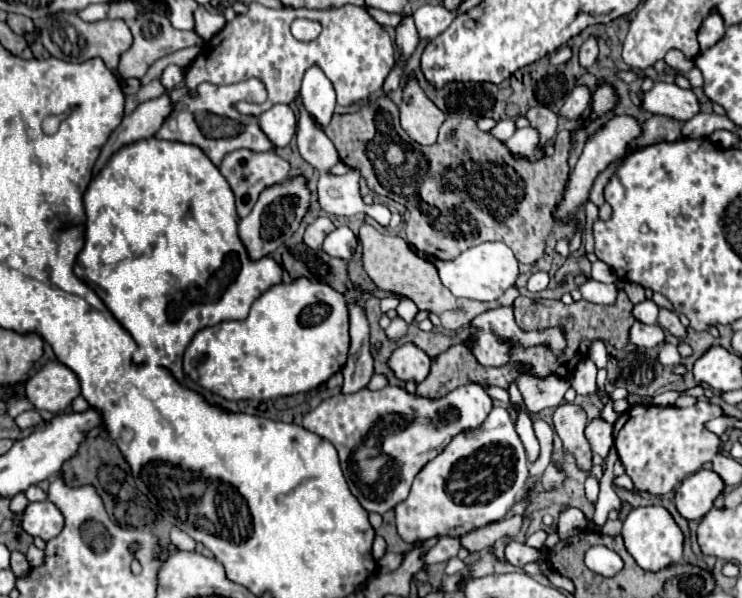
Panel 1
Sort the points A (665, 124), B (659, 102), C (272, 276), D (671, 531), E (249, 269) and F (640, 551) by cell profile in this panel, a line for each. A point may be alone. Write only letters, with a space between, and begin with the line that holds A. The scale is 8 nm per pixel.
A
B
C E
D F

